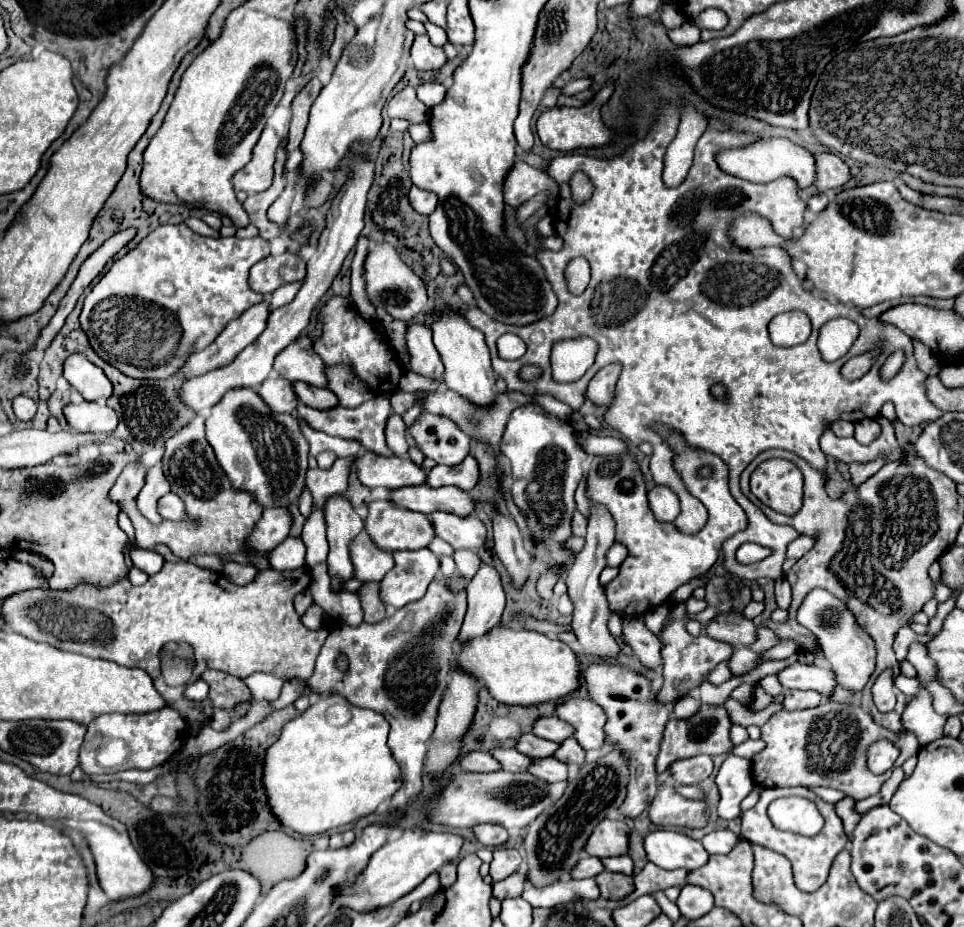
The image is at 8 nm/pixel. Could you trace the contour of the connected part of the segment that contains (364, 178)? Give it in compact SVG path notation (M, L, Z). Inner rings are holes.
M361 156L353 158L353 176L345 184L345 188L331 202L331 210L327 212L327 226L325 226L325 230L323 230L323 234L319 238L317 252L307 262L307 276L303 280L303 286L297 292L295 300L291 304L283 306L283 308L273 310L269 314L269 318L267 318L267 328L263 330L263 334L255 340L255 344L251 344L245 350L241 350L237 354L237 358L229 366L219 368L219 370L211 370L207 374L199 376L199 378L193 378L193 380L181 384L179 398L185 404L189 404L191 410L195 410L195 412L209 410L231 388L255 388L255 386L259 386L271 374L271 366L273 366L273 360L279 354L279 350L283 350L291 340L295 340L307 328L313 308L319 304L319 300L329 290L331 282L335 280L335 276L341 270L341 264L343 264L345 256L355 246L357 236L363 230L365 198L367 198L371 182L373 182L373 170L375 170L375 162L373 160L363 160Z

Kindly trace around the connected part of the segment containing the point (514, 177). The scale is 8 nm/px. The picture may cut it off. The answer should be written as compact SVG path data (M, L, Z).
M517 162L505 180L505 202L513 208L519 208L523 202L533 198L539 192L548 191L550 201L554 202L559 194L559 186L551 176L535 166L529 166L525 162Z

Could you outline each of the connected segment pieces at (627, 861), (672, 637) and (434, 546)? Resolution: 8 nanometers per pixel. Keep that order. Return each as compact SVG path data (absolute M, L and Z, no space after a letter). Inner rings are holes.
M629 854L613 856L613 858L605 858L603 864L605 864L605 868L611 870L611 872L617 872L617 870L629 870L627 874L633 874L633 860L631 860Z
M685 601L675 604L669 612L669 618L667 618L667 624L665 628L661 630L659 638L663 642L663 648L661 648L661 656L663 656L663 686L661 690L657 692L657 704L667 704L667 706L673 706L679 698L691 694L693 690L699 688L699 684L707 678L707 674L723 660L727 660L731 656L731 646L729 644L723 644L719 640L713 640L713 638L707 638L707 636L691 636L687 630L685 630L686 619Z
M435 538L431 544L429 544L429 550L435 554L435 556L453 556L453 548L445 542L445 540L439 540L439 538Z

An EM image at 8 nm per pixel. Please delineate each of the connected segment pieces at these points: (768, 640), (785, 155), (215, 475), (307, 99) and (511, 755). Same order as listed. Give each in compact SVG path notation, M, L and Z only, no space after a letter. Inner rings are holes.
M759 628L759 634L757 634L757 642L751 646L751 650L755 652L763 652L763 650L769 650L773 646L777 646L781 640L779 636L775 636L775 632L771 632L769 628Z
M763 138L747 148L723 150L717 156L717 162L725 172L739 176L743 180L749 180L749 182L771 182L785 174L795 178L801 190L813 186L813 182L815 182L815 156L809 150L805 150L803 146L797 146L787 138Z
M197 414L195 420L191 420L191 424L187 424L187 428L181 428L175 436L171 436L171 440L167 440L165 456L163 456L163 472L165 472L165 476L167 476L167 480L171 484L171 492L175 492L185 502L185 512L189 516L185 522L163 520L161 524L151 524L145 516L139 514L136 498L145 483L146 467L142 461L137 460L136 456L135 453L130 454L130 463L123 470L123 474L117 478L115 486L111 488L111 500L115 504L123 506L123 510L129 514L129 518L131 518L131 522L135 526L137 544L141 548L153 548L155 544L165 544L181 560L189 560L191 556L197 556L197 554L243 554L245 552L247 538L251 536L255 524L259 522L259 518L263 514L263 506L255 504L255 496L251 496L249 492L235 492L231 488L229 476L219 466L219 462L217 462L217 458L213 454L213 448L205 438L205 418L201 414Z
M313 78L293 100L291 104L291 126L289 126L289 142L287 142L287 150L297 150L305 128L307 128L307 120L309 120L309 110L313 100L319 96L321 92L321 82L317 78Z
M495 748L491 754L495 760L499 760L503 764L503 770L507 770L507 772L527 772L527 768L533 762L529 756L517 752L515 748L509 748L509 750Z

